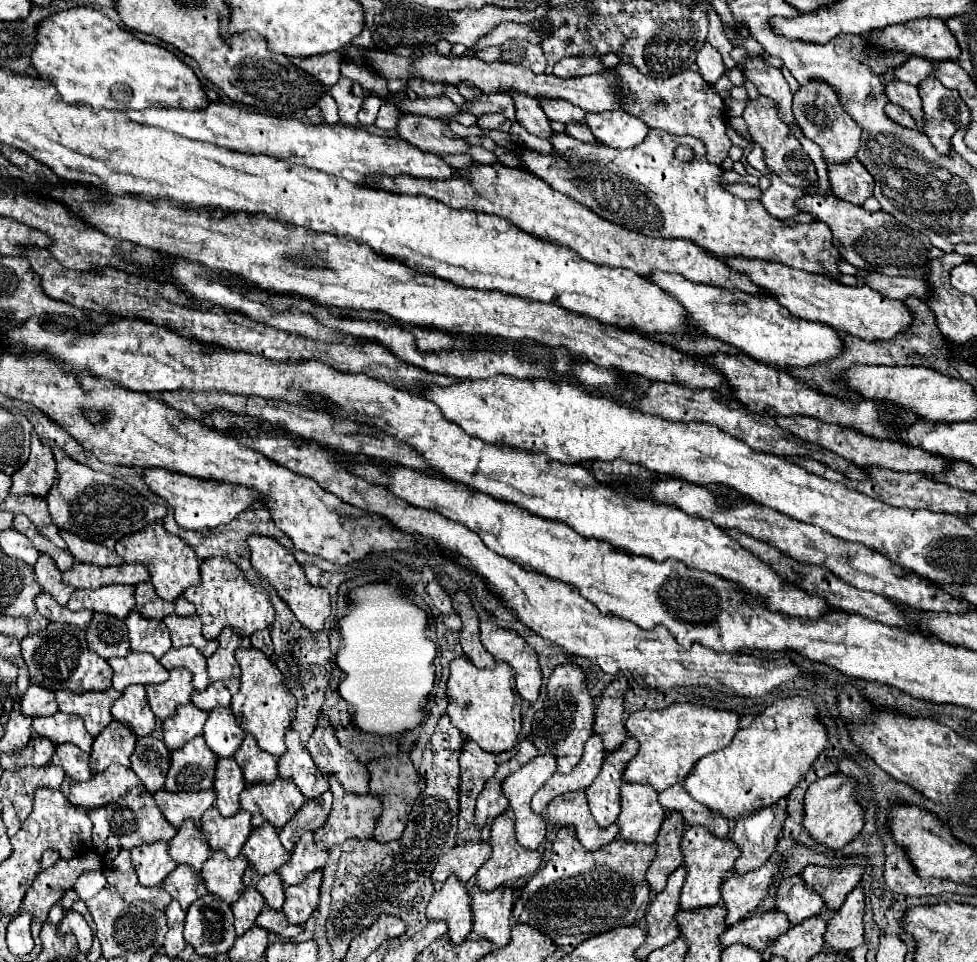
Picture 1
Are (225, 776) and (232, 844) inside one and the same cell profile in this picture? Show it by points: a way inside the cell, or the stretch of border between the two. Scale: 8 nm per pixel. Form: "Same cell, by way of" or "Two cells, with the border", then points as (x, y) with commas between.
Two cells, with the border (214, 805), (219, 809), (221, 816), (225, 818), (234, 816), (240, 810)

